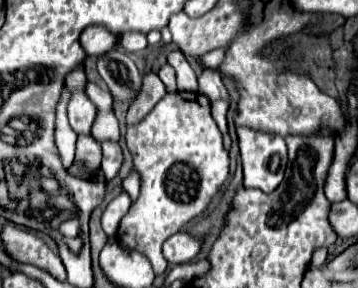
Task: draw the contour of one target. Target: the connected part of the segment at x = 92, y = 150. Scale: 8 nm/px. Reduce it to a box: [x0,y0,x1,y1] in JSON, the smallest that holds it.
[73,136,101,172]

